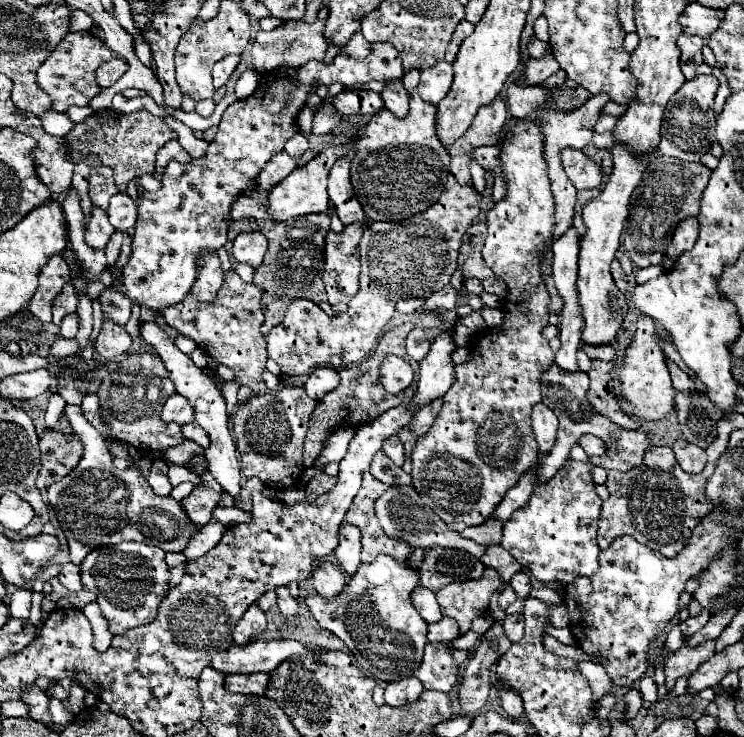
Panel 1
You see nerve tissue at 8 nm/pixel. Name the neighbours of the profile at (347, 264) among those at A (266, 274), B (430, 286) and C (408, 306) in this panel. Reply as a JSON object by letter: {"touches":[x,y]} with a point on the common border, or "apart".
{"A":{"touches":[321,272]},"B":{"touches":[359,272]},"C":"apart"}

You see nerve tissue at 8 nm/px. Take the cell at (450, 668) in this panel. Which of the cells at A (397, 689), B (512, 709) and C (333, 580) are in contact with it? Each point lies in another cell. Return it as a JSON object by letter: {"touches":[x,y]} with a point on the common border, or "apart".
{"A":{"touches":[419,681]},"B":"apart","C":"apart"}

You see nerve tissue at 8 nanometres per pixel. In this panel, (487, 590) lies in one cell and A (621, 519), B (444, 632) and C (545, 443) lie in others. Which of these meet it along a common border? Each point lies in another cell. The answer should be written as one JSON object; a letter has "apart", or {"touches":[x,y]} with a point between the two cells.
{"A":"apart","B":{"touches":[455,621]},"C":"apart"}

